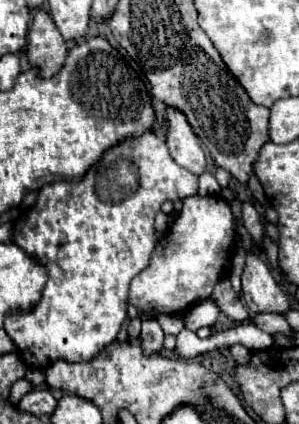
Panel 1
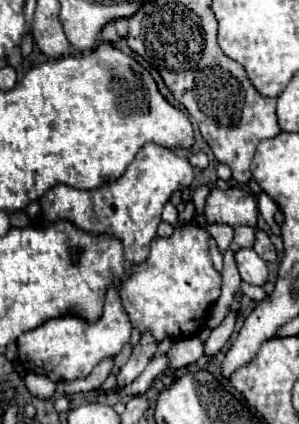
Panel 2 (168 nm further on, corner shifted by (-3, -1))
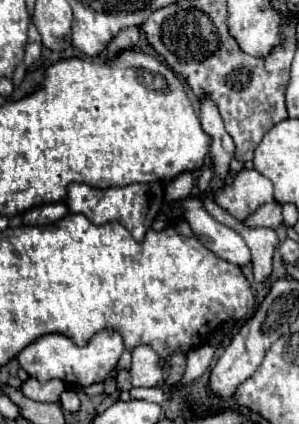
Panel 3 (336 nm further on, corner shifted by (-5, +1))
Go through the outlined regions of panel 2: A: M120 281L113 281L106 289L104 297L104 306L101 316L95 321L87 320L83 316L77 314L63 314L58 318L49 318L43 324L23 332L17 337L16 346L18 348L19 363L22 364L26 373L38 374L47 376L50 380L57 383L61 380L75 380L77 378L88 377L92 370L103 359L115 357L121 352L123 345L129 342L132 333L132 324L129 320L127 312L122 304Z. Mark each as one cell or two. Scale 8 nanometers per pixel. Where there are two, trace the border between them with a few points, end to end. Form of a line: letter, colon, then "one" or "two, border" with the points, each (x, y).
A: one

